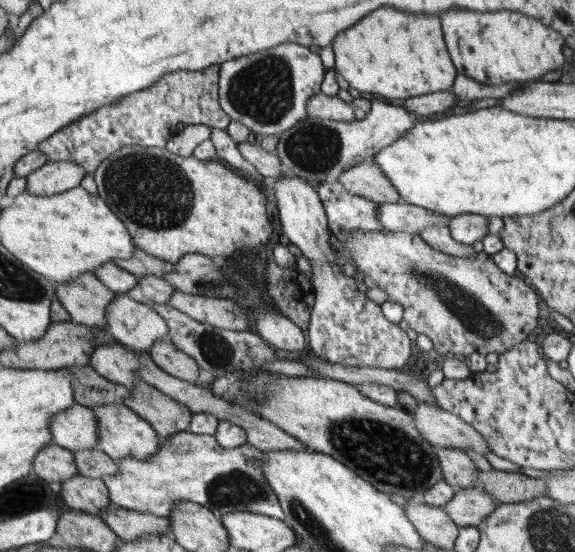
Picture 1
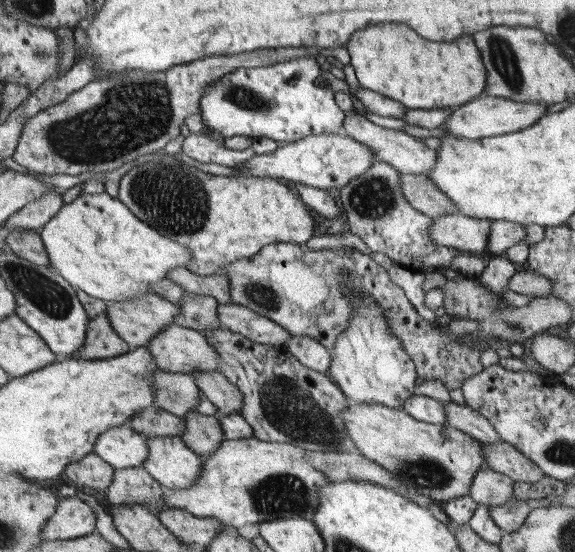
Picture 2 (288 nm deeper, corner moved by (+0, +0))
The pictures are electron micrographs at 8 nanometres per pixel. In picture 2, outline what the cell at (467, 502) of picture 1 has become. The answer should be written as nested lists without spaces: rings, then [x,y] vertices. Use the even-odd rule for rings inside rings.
[[[511,496],[511,500],[503,506],[495,506],[495,508],[487,508],[487,512],[491,514],[493,522],[501,528],[501,532],[515,532],[523,526],[523,522],[527,520],[527,516],[539,506],[537,500],[517,500]]]

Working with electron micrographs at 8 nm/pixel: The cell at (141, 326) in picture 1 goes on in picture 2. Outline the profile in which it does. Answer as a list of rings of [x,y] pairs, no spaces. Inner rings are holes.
[[[169,324],[163,332],[159,332],[155,338],[151,338],[151,342],[145,344],[145,348],[149,350],[155,366],[163,372],[187,374],[187,376],[191,376],[193,372],[207,372],[207,374],[217,372],[219,356],[215,352],[215,348],[207,342],[207,338],[197,330]]]

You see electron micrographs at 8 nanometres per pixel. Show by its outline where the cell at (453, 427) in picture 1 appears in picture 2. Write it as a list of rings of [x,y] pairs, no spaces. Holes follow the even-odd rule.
[[[489,442],[481,444],[485,454],[485,466],[509,476],[513,482],[539,482],[545,474],[543,470],[529,460],[525,454],[521,454],[515,446],[507,442]]]

